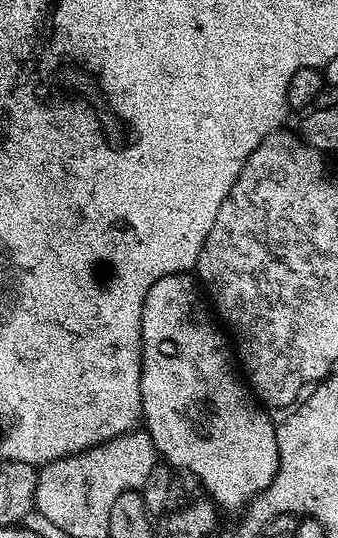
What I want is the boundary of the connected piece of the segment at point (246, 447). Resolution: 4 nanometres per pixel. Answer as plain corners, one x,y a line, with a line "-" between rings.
177,272
160,278
152,290
148,290
142,311
140,382
145,431
149,432
157,455
170,468
178,472
191,472
206,487
205,495
219,509
227,508
237,513
261,494
272,482
272,478
276,478
278,429
270,420
269,411
255,399
243,377
236,371
235,361
232,356
230,361
229,352
231,356
231,341
212,315
193,275

